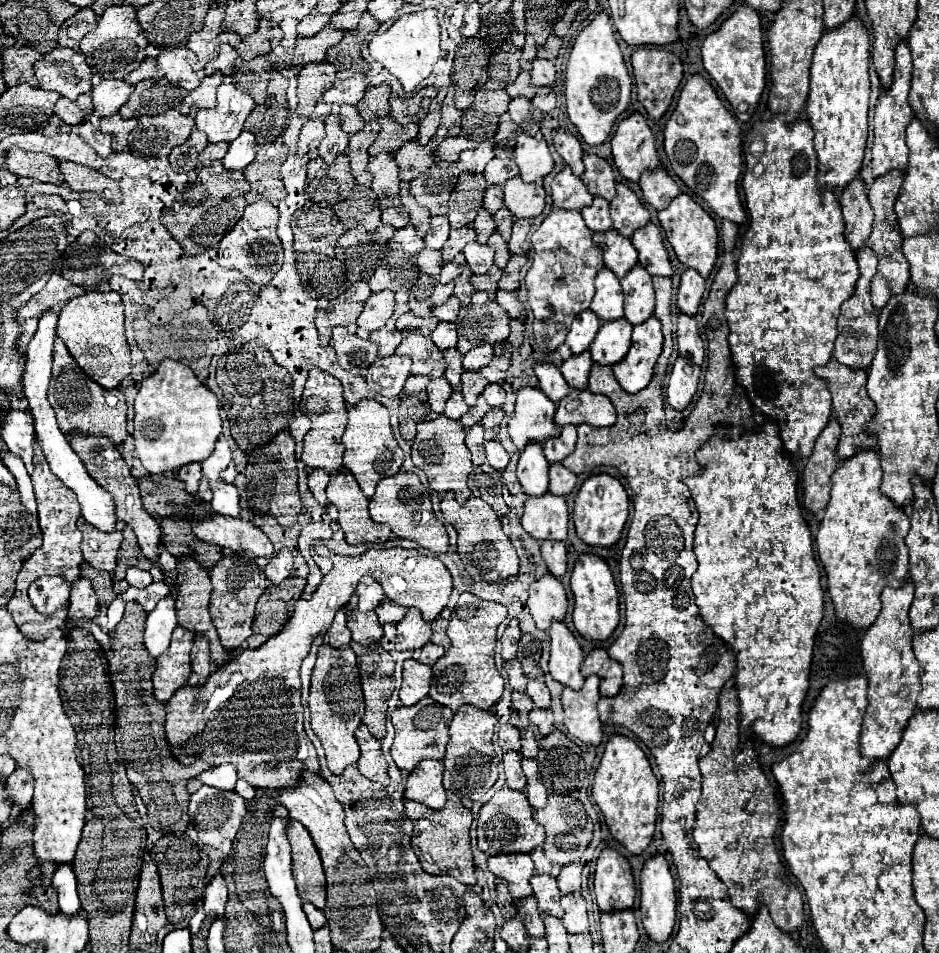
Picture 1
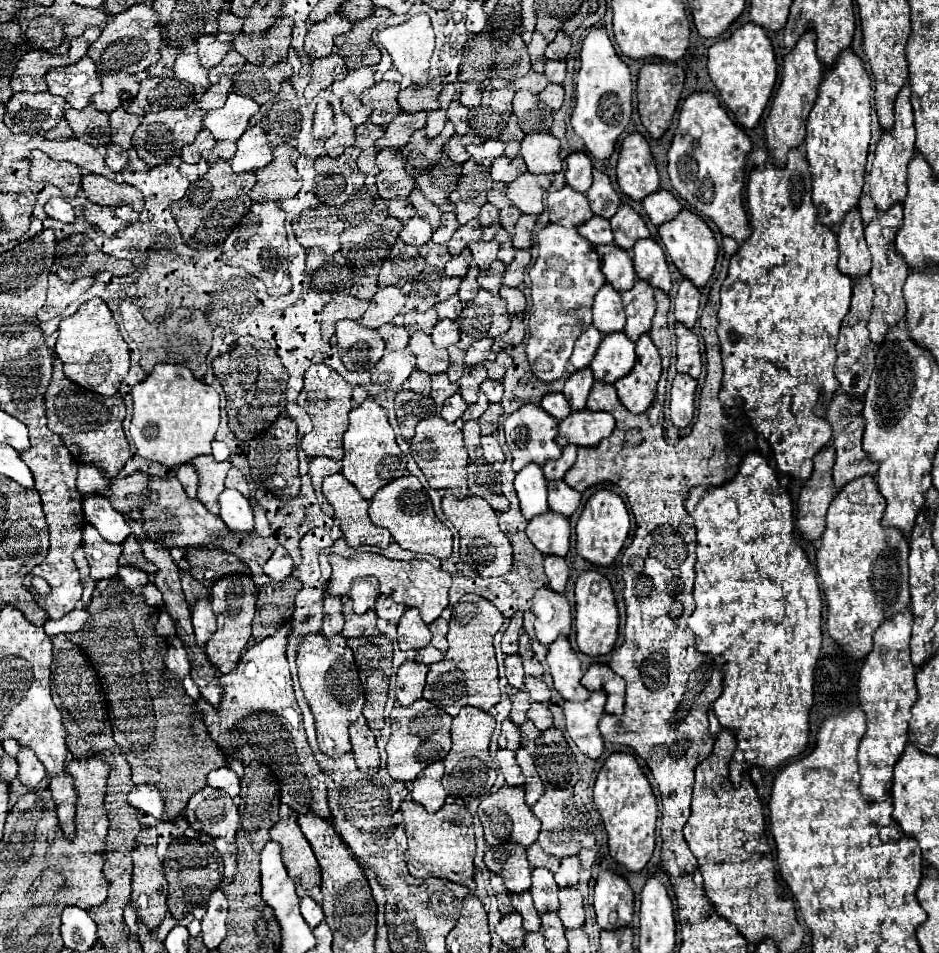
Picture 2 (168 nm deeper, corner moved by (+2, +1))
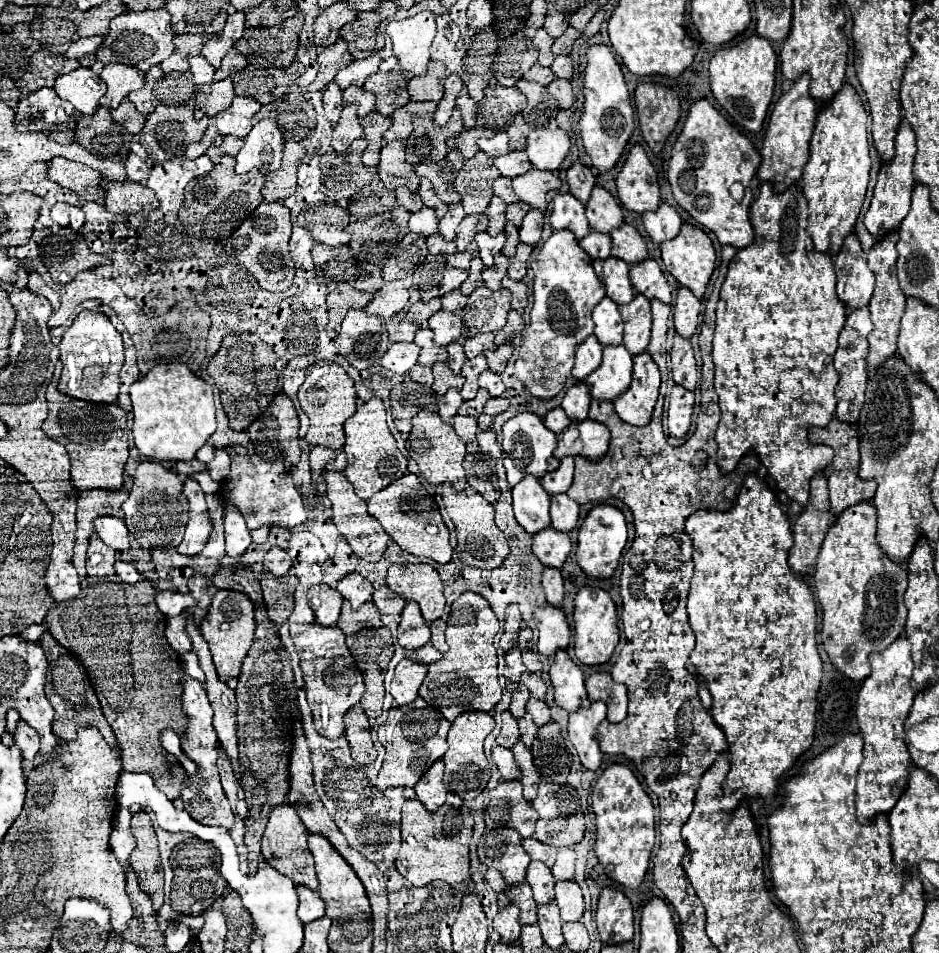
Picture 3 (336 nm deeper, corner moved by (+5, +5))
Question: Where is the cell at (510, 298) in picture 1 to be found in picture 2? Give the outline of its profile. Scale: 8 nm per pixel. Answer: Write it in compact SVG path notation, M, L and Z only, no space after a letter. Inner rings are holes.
M502 285L500 287L500 297L506 301L506 307L508 307L510 315L516 315L516 317L524 315L524 311L526 311L526 297L524 297L520 287L510 289L510 287Z

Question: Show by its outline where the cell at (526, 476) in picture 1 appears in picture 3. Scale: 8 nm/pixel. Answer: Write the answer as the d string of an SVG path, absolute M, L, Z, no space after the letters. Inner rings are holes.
M525 475L523 481L513 487L513 513L517 523L529 535L535 535L551 525L549 501L551 497L543 491L539 479L531 475Z

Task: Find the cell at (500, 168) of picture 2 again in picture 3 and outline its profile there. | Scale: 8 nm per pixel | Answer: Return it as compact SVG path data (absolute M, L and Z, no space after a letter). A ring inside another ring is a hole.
M511 151L503 157L495 157L495 165L503 177L511 177L511 179L519 177L531 169L531 163L529 163L525 151Z

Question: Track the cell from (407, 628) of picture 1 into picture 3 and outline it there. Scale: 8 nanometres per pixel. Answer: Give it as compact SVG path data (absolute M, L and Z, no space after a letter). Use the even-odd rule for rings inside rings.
M407 603L403 613L401 613L401 623L399 623L399 629L397 629L399 645L415 651L415 649L427 645L429 639L431 639L429 625L421 617L419 605L417 603Z

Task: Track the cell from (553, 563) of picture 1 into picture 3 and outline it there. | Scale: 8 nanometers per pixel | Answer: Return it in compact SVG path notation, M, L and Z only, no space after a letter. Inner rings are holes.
M547 567L543 571L543 591L545 591L545 599L547 599L549 605L561 607L561 601L563 601L563 579L561 579L561 571L559 569Z

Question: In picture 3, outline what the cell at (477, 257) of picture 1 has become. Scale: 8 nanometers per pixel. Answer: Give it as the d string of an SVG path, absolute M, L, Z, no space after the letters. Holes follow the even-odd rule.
M485 231L483 233L477 233L475 237L477 245L479 245L479 257L483 259L483 265L485 267L493 267L493 257L495 253L499 253L503 249L503 243L505 243L505 235L497 235L497 237L491 237L487 235Z

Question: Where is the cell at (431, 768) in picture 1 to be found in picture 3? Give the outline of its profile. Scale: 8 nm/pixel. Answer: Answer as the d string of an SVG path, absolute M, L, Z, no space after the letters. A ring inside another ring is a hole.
M439 759L435 765L431 765L431 769L421 777L421 781L415 787L417 799L425 805L427 811L437 811L447 797L447 789L443 785L443 761Z

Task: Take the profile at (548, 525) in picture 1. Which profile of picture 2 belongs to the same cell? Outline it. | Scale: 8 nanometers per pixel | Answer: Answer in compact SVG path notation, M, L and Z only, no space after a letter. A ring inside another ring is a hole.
M554 511L530 519L526 535L542 555L564 557L570 549L570 523L564 515L554 515Z

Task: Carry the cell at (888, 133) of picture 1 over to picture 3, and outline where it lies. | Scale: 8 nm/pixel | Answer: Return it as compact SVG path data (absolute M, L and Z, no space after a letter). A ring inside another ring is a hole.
M901 123L897 139L895 139L895 159L881 167L879 179L877 179L877 185L875 185L875 191L873 191L871 207L865 213L865 227L873 235L875 241L883 239L883 235L887 235L887 231L897 231L899 223L909 213L911 193L913 193L913 187L915 187L915 179L913 179L913 157L915 157L915 151L917 151L915 149L915 135L911 131L911 125Z

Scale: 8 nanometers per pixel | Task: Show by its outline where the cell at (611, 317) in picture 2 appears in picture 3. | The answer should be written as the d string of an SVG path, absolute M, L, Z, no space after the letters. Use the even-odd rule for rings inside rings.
M605 297L593 311L595 321L595 337L601 345L621 345L623 343L623 321L619 315L619 307Z

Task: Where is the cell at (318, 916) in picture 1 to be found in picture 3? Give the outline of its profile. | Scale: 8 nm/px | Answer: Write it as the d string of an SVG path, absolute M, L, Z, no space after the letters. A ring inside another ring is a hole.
M299 887L299 919L303 923L309 923L309 921L315 921L319 917L325 915L325 903L323 899L319 897L317 891L311 891L311 889L303 889Z

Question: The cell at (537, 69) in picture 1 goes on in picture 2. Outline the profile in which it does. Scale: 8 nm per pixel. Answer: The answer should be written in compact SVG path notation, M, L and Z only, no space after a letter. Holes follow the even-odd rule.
M548 59L544 63L544 75L550 83L562 83L564 75L566 75L566 63L564 61L552 61Z

